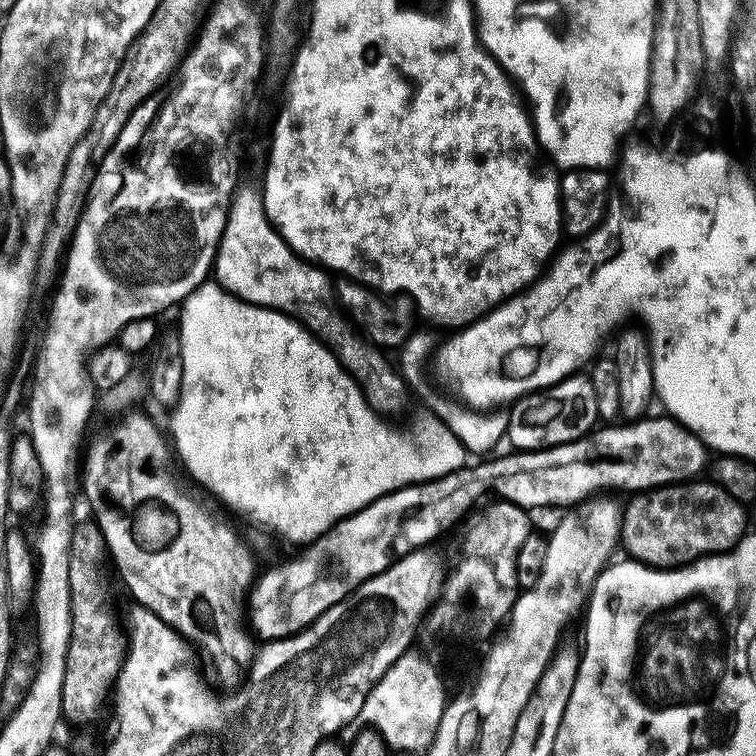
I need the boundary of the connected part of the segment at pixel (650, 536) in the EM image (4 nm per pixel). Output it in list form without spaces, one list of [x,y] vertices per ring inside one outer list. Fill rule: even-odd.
[[[711,479],[663,484],[660,488],[637,491],[633,496],[636,497],[629,504],[623,505],[620,544],[631,559],[641,564],[651,564],[653,568],[690,564],[701,556],[728,551],[746,534],[745,505]]]

